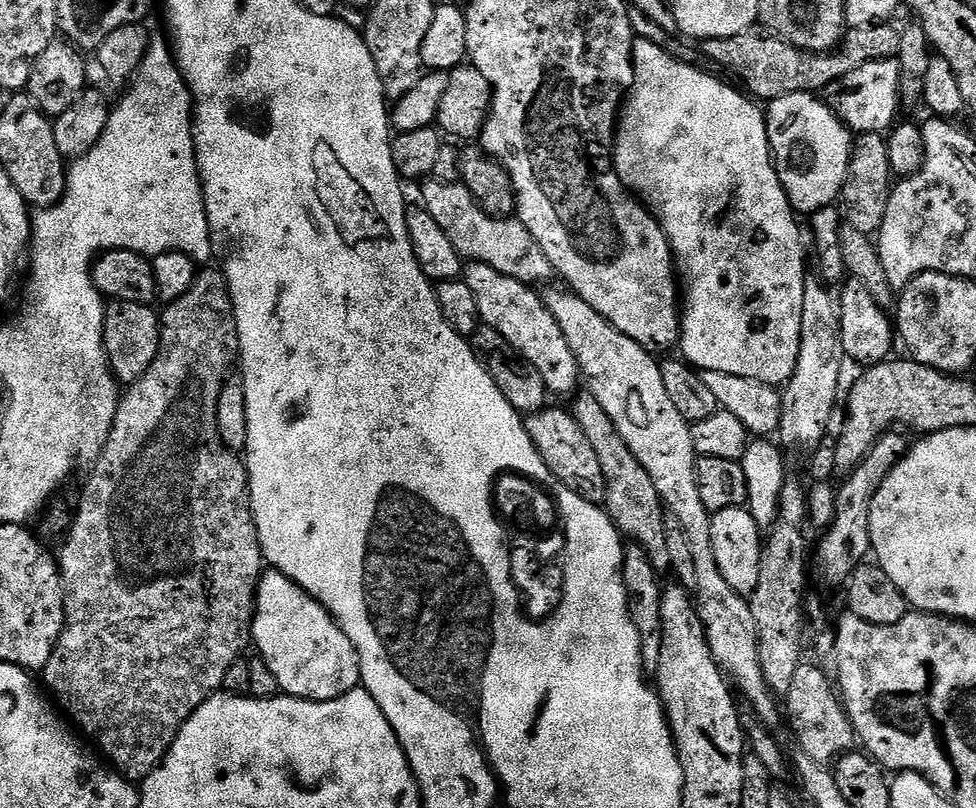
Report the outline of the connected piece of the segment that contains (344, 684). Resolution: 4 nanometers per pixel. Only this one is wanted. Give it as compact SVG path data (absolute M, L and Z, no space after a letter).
M268 570L261 575L256 587L256 615L252 618L251 639L258 651L259 659L274 670L281 693L297 696L300 700L333 700L350 690L361 687L360 659L346 634L336 624L336 619L324 609L302 586L298 586L289 576Z

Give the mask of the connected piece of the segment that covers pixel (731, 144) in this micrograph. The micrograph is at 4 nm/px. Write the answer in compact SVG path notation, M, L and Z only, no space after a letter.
M637 39L633 43L632 65L634 82L618 117L612 161L618 178L624 183L625 188L660 223L660 228L668 239L668 245L672 248L675 271L682 277L683 287L684 284L688 287L689 308L685 307L682 312L679 351L684 351L681 352L683 359L697 370L754 378L758 382L766 382L770 385L775 385L776 380L786 382L794 374L798 362L806 269L804 269L804 248L800 245L800 228L796 225L797 217L792 211L792 203L788 201L782 190L782 182L776 173L776 166L772 163L772 148L768 145L768 121L765 113L761 109L759 112L755 108L757 105L739 87L731 88L730 85L723 84L718 77L711 76L708 72L699 72L698 69L675 60L670 53L663 52L658 45L651 44L648 40Z

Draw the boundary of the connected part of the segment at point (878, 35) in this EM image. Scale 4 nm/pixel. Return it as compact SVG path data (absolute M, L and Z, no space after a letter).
M885 22L857 28L849 27L838 47L826 52L810 52L796 48L790 41L782 39L777 32L769 32L763 26L747 28L742 34L734 34L730 38L703 41L702 48L718 67L725 68L726 71L733 72L738 79L744 80L743 87L757 101L767 102L782 98L782 94L823 93L824 88L830 86L830 82L840 79L847 72L853 72L867 60L891 60L899 57L901 29L891 28L892 26L891 23Z

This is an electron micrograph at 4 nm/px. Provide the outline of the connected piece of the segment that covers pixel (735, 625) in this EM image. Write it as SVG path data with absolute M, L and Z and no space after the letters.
M567 287L543 289L542 299L546 310L554 314L554 322L558 322L558 330L566 338L566 346L570 346L570 354L580 367L580 375L586 381L587 391L598 398L598 406L610 414L610 422L622 434L622 442L630 446L630 454L642 462L646 474L654 482L654 490L658 490L660 502L670 513L675 523L686 534L686 542L690 542L690 551L694 558L694 571L698 577L698 586L694 590L694 599L698 618L702 618L702 626L706 630L706 638L710 642L710 650L714 654L716 664L725 677L734 685L735 691L742 697L743 703L752 709L754 715L765 726L773 726L782 720L782 708L778 705L777 697L773 696L766 678L762 674L762 662L760 661L760 647L758 646L758 626L754 626L754 614L750 614L748 605L749 597L744 596L726 578L722 578L722 570L718 570L718 558L714 558L714 542L712 541L713 513L706 510L702 498L698 494L698 482L696 481L697 454L694 450L694 438L692 437L692 425L682 414L678 414L674 402L670 402L670 394L666 394L666 382L662 382L661 361L655 360L653 353L643 348L634 338L626 338L613 326L594 306L590 306L584 299Z

